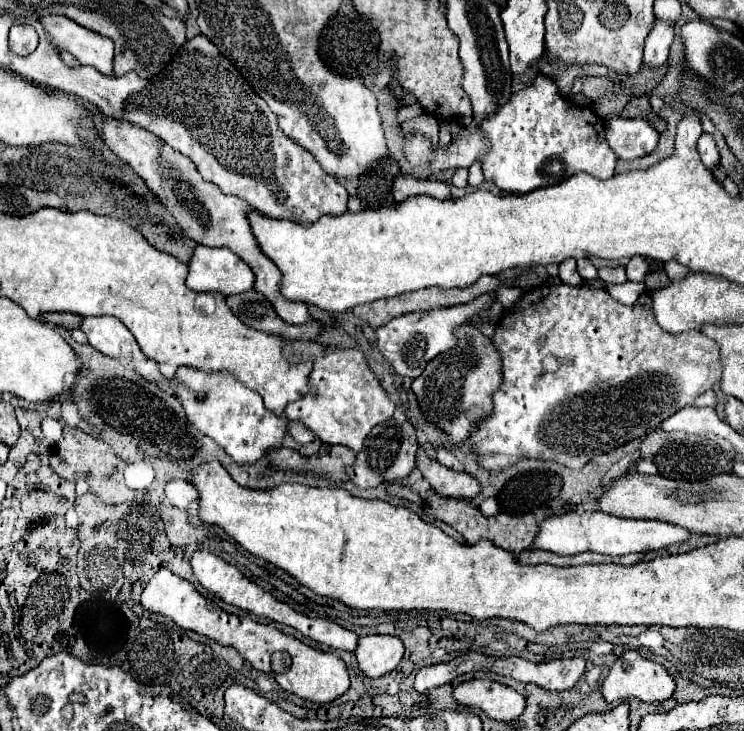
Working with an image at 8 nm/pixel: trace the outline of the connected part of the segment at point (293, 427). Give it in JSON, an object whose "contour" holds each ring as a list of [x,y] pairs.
{"contour":[[[288,422],[288,434],[298,442],[298,444],[308,444],[312,440],[316,440],[318,436],[312,434],[312,430],[308,430],[302,422]]]}

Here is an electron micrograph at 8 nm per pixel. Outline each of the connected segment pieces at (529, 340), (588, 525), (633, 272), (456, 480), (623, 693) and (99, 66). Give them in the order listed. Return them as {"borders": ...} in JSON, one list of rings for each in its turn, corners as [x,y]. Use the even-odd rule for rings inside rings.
{"borders":[[[[542,284],[536,286],[534,290],[526,290],[524,296],[510,308],[504,312],[502,320],[496,324],[496,332],[490,338],[492,344],[496,346],[498,354],[502,356],[502,384],[500,388],[492,394],[492,414],[488,414],[484,420],[480,420],[472,430],[470,430],[470,444],[472,444],[472,452],[476,456],[476,462],[488,470],[488,472],[500,472],[512,464],[516,464],[522,458],[538,458],[538,460],[552,460],[558,464],[564,464],[568,468],[582,468],[588,460],[592,460],[598,454],[610,452],[618,446],[624,446],[626,442],[634,440],[634,438],[642,438],[648,432],[660,428],[660,424],[676,410],[690,406],[694,402],[694,398],[702,392],[706,392],[708,388],[712,388],[714,382],[720,380],[720,350],[716,346],[716,342],[712,342],[710,338],[704,338],[704,334],[700,334],[698,330],[688,330],[682,334],[668,334],[664,332],[654,314],[652,314],[652,304],[648,298],[648,292],[644,292],[640,296],[640,300],[634,306],[624,306],[618,300],[614,300],[606,290],[602,288],[588,288],[588,286],[570,286],[570,284]],[[546,354],[554,354],[560,360],[560,368],[556,372],[544,372],[542,368],[542,358]],[[568,360],[572,360],[570,366],[564,366]]],[[[586,510],[586,512],[568,512],[562,516],[552,516],[540,522],[540,532],[536,542],[530,548],[550,550],[556,554],[578,554],[578,552],[600,552],[610,556],[622,556],[630,552],[648,552],[660,550],[664,546],[684,542],[692,536],[690,530],[682,526],[674,526],[662,520],[634,520],[634,518],[618,518],[612,514]]],[[[634,256],[634,258],[628,262],[626,270],[628,270],[628,280],[632,280],[632,282],[642,282],[644,276],[646,276],[646,272],[648,272],[648,264],[646,264],[646,260],[644,260],[642,256]]],[[[418,448],[416,452],[416,466],[420,468],[422,476],[430,482],[430,486],[448,498],[474,498],[480,492],[480,484],[466,472],[456,472],[440,464],[438,460],[430,458],[426,450]]],[[[636,650],[624,652],[614,662],[614,666],[610,668],[608,676],[602,682],[602,694],[604,694],[606,702],[614,702],[614,700],[622,700],[622,698],[638,698],[642,702],[662,702],[672,696],[674,688],[676,688],[674,678],[666,672],[666,668],[662,664],[642,658]]],[[[54,14],[40,20],[58,50],[68,50],[80,60],[80,64],[90,64],[96,66],[96,70],[102,74],[112,74],[114,42],[110,38],[80,26],[66,16]]]]}

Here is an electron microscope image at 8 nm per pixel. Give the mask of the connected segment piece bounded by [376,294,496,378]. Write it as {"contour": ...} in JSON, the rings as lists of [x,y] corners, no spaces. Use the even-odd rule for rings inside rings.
{"contour":[[[480,296],[470,304],[462,306],[452,306],[452,308],[436,308],[436,310],[426,310],[426,312],[410,312],[400,318],[392,318],[388,324],[376,328],[376,344],[382,356],[392,364],[392,368],[410,378],[418,378],[424,370],[424,366],[440,352],[450,350],[456,346],[456,336],[452,334],[452,328],[464,324],[464,322],[474,322],[484,316],[484,310],[490,308],[494,302],[494,296]]]}

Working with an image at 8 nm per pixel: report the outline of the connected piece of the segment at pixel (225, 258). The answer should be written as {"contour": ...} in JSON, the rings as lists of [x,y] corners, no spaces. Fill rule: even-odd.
{"contour":[[[196,246],[192,260],[188,262],[188,278],[186,286],[194,292],[220,292],[224,296],[234,296],[240,292],[246,292],[254,286],[254,272],[252,268],[236,256],[230,248],[208,248],[208,246]]]}

